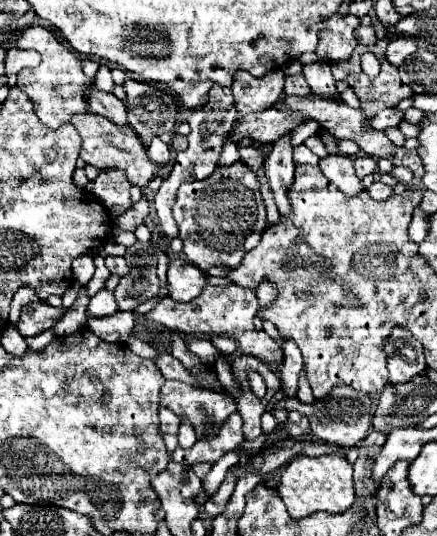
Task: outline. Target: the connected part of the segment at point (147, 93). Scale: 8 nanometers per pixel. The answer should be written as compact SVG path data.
M125 80L123 86L127 92L127 122L137 134L141 134L145 146L163 132L175 132L175 120L179 114L175 96L137 80Z

